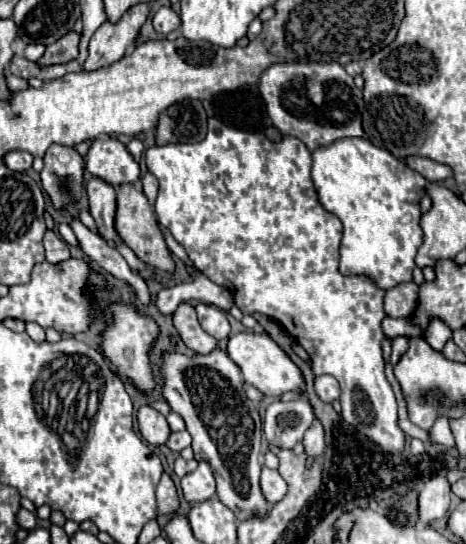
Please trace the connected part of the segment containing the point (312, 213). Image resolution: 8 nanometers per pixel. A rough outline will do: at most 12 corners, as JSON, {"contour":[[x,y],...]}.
{"contour":[[285,136],[153,146],[155,214],[399,452],[385,290]]}

